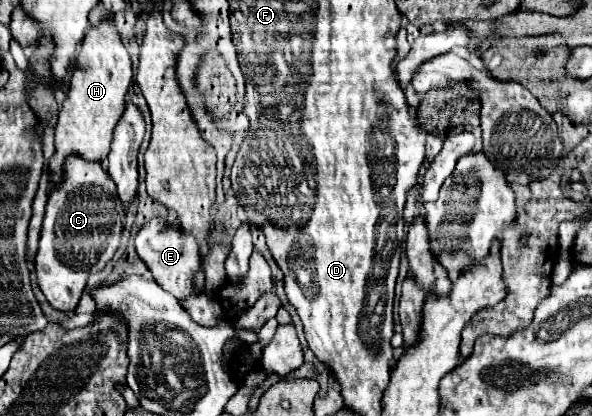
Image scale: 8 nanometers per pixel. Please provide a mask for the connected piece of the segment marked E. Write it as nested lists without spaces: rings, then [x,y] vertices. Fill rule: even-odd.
[[[151,218],[143,224],[135,238],[137,256],[147,264],[153,280],[167,292],[171,292],[177,300],[185,300],[193,296],[195,290],[195,274],[201,268],[201,254],[197,240],[193,236],[183,236],[179,226],[169,224],[165,218]]]

